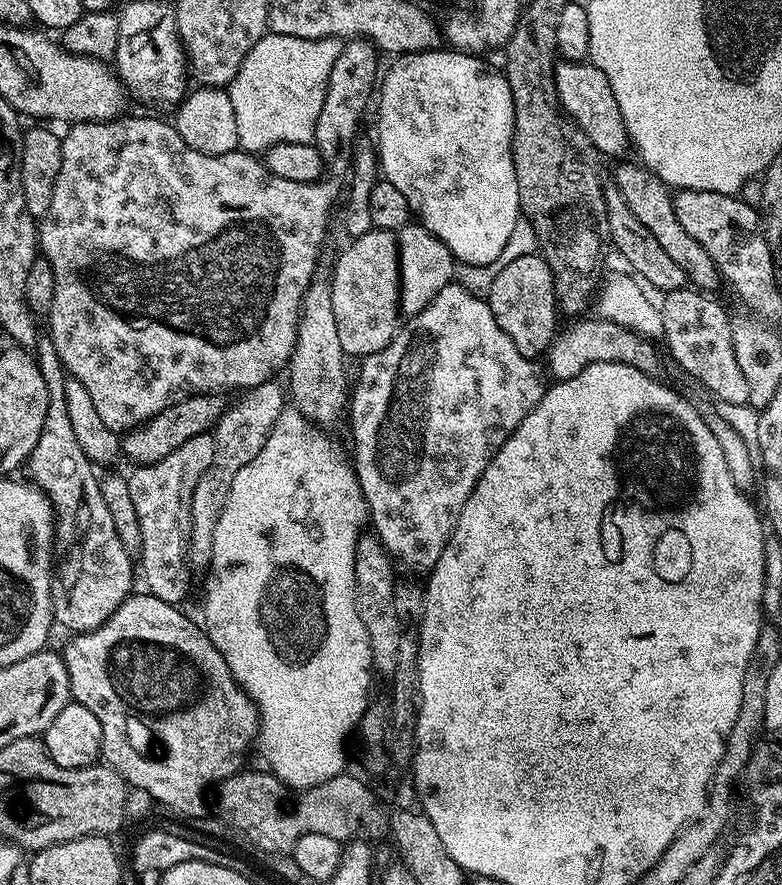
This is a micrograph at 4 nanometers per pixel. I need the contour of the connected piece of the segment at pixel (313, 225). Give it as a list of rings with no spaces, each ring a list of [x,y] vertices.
[[[125,114],[115,120],[94,120],[91,124],[73,124],[67,129],[68,133],[63,133],[60,145],[62,146],[62,166],[58,166],[58,178],[54,178],[54,194],[50,197],[50,208],[46,210],[44,216],[38,220],[38,248],[43,259],[50,262],[54,270],[54,306],[50,306],[46,323],[48,332],[52,335],[52,348],[56,351],[56,356],[60,359],[62,367],[68,371],[67,375],[71,379],[82,382],[86,386],[90,398],[94,401],[94,407],[98,409],[98,415],[102,417],[102,422],[110,426],[112,432],[121,434],[128,432],[132,428],[137,428],[140,424],[146,423],[154,414],[166,410],[166,406],[174,406],[174,402],[185,400],[187,396],[199,396],[201,394],[216,394],[220,388],[236,388],[235,390],[247,390],[267,383],[273,379],[276,371],[287,369],[288,361],[292,358],[292,351],[296,345],[296,331],[300,325],[300,303],[306,294],[308,285],[317,279],[316,263],[320,260],[320,251],[324,248],[324,239],[328,236],[328,219],[332,216],[332,188],[325,182],[313,182],[303,184],[302,182],[290,182],[286,178],[278,178],[262,170],[259,159],[251,152],[237,150],[230,154],[218,154],[217,156],[207,156],[198,150],[190,150],[186,142],[182,142],[182,134],[168,121],[155,120],[152,116],[131,116]]]

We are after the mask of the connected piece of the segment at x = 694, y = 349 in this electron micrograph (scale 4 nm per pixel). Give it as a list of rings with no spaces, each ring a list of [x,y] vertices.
[[[685,286],[673,292],[663,293],[659,301],[662,318],[663,343],[668,343],[668,352],[676,359],[676,364],[688,376],[693,376],[708,392],[713,392],[715,399],[722,402],[747,404],[750,398],[750,386],[738,366],[738,358],[734,358],[734,338],[732,337],[732,316],[718,301],[715,295],[692,286]]]

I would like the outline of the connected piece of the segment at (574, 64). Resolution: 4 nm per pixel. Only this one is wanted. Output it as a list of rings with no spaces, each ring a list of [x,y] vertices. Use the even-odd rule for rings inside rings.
[[[560,60],[556,66],[556,89],[564,112],[594,142],[601,157],[620,156],[629,151],[628,131],[622,122],[622,110],[618,110],[618,98],[606,82],[606,74],[598,70],[591,62],[578,60]]]

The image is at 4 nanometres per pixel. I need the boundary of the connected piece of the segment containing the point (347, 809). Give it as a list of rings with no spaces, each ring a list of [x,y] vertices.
[[[241,770],[221,780],[216,792],[216,812],[236,832],[245,832],[252,844],[264,852],[288,854],[298,838],[306,834],[326,834],[341,842],[359,837],[360,824],[368,828],[380,812],[372,808],[372,792],[356,776],[341,774],[313,788],[290,790],[271,770]]]

